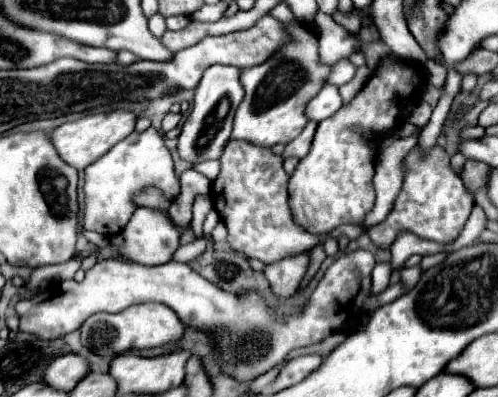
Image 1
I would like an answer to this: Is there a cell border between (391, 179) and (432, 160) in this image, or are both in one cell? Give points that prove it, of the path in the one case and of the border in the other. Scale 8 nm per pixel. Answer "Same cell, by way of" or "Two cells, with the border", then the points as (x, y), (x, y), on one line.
Two cells, with the border (366, 230), (370, 226), (383, 222), (392, 211), (394, 200), (402, 189), (405, 157), (418, 144)

